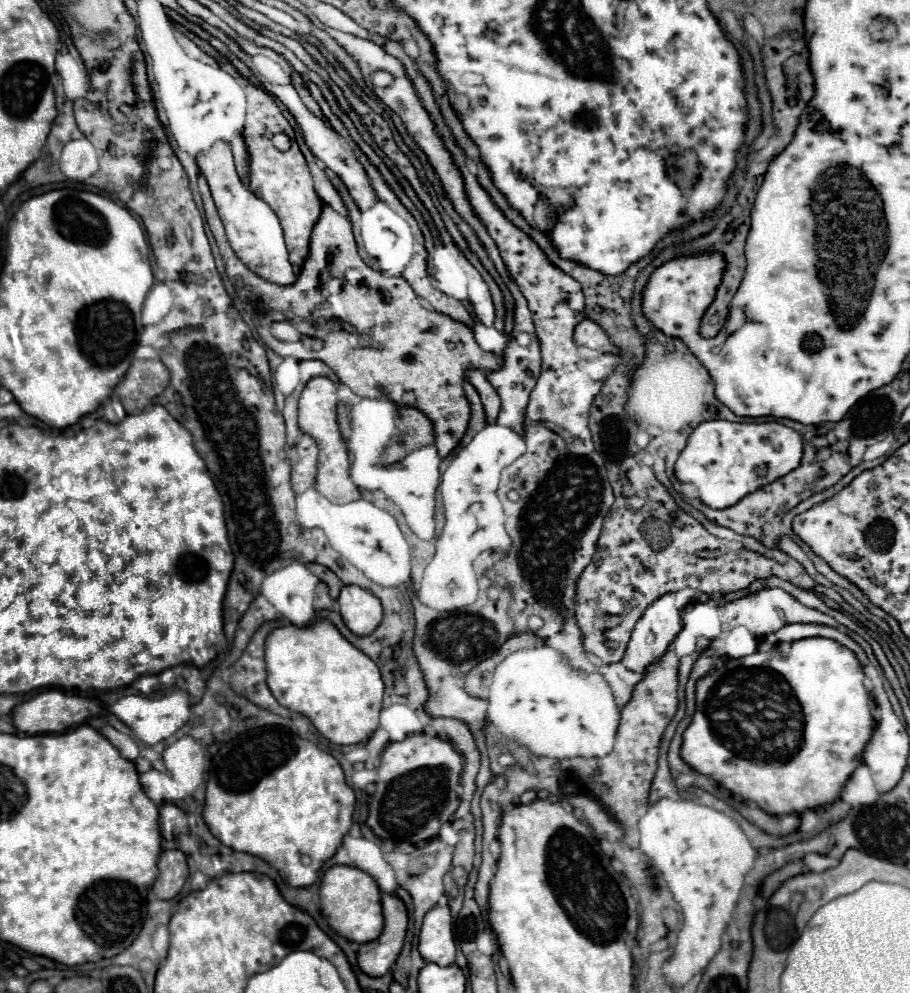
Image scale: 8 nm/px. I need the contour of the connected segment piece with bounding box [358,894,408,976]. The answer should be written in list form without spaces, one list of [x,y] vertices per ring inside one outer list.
[[[382,894],[384,908],[384,930],[382,934],[360,946],[358,950],[358,966],[368,976],[384,976],[390,966],[396,962],[406,930],[408,930],[408,910],[406,904],[396,894]]]

